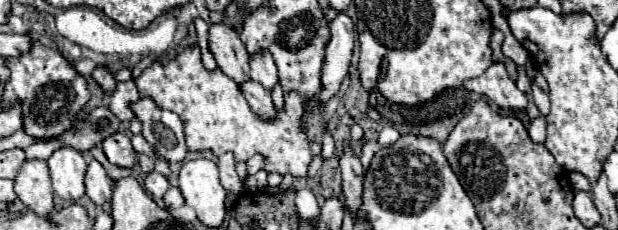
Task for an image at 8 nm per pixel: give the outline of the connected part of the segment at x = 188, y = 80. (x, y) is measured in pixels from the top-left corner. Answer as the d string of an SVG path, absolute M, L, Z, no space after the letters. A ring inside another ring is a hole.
M199 47L185 49L167 65L155 61L143 69L143 73L135 79L135 85L141 97L153 97L161 109L169 109L181 117L189 151L209 149L215 155L233 151L237 161L247 161L255 153L261 153L267 157L267 173L291 173L293 177L307 175L313 155L309 151L309 141L301 125L303 101L295 91L285 95L285 111L277 111L277 119L273 123L261 121L251 111L239 85L233 79L229 79L219 69L211 73L203 67Z

